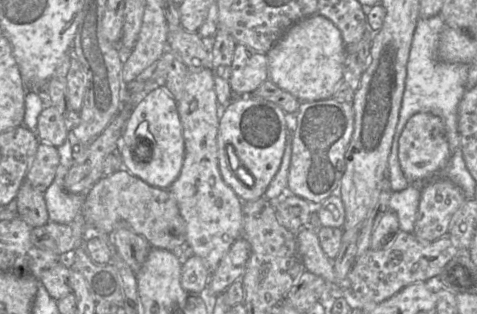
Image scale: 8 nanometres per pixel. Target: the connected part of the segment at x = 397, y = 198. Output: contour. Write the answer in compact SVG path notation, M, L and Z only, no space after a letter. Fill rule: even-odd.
M412 183L406 189L392 193L389 210L397 214L401 231L414 232L421 190L426 184Z

